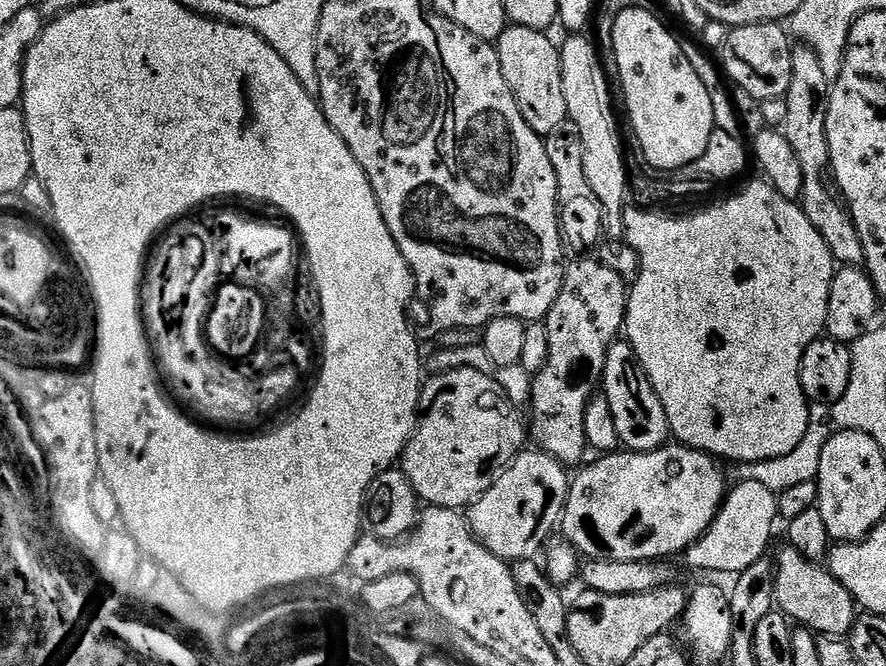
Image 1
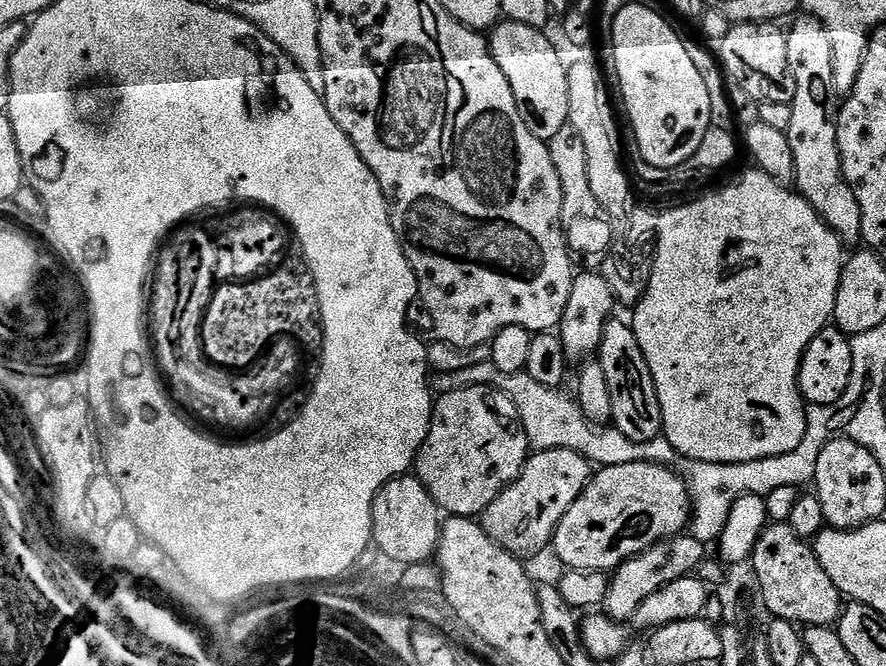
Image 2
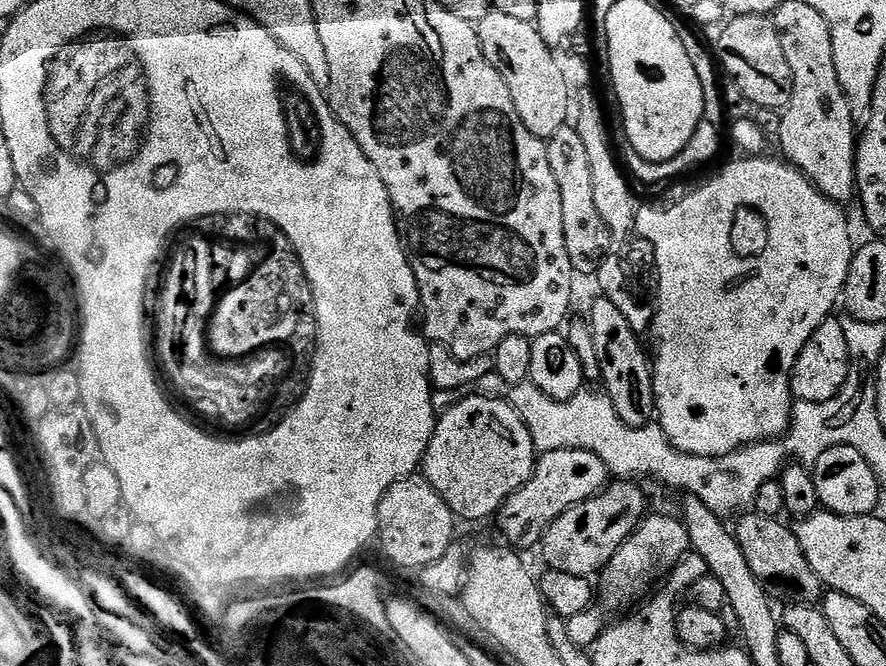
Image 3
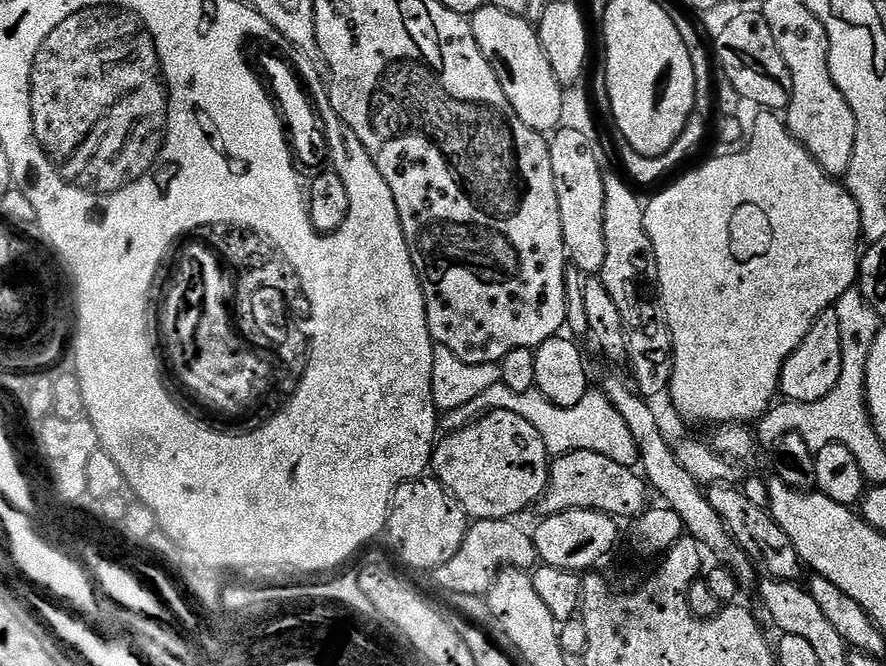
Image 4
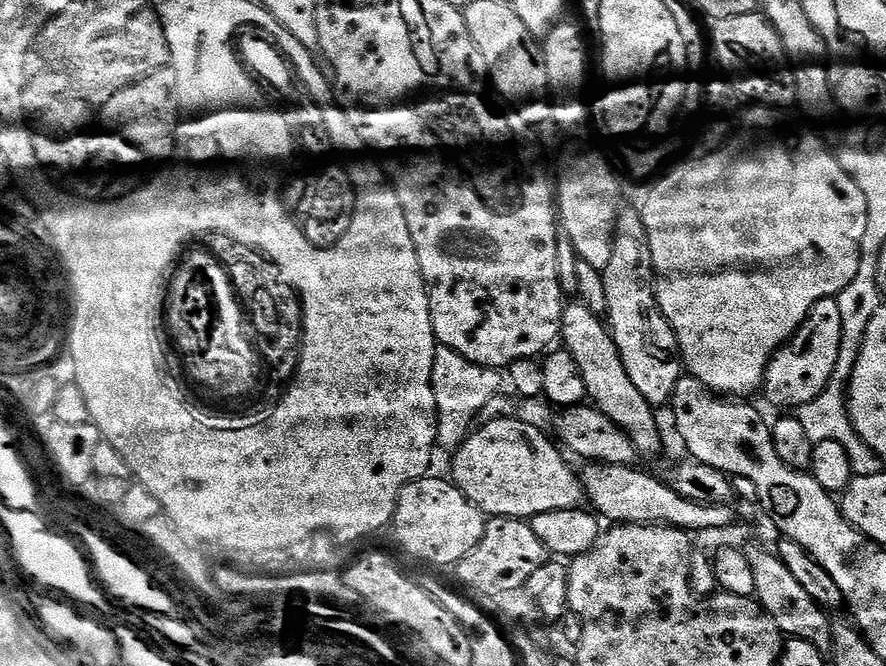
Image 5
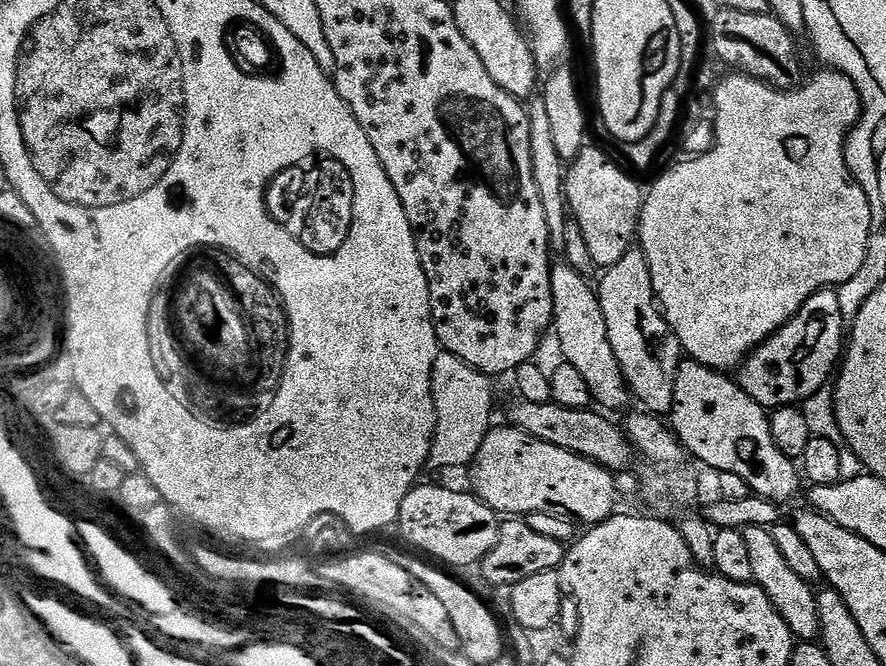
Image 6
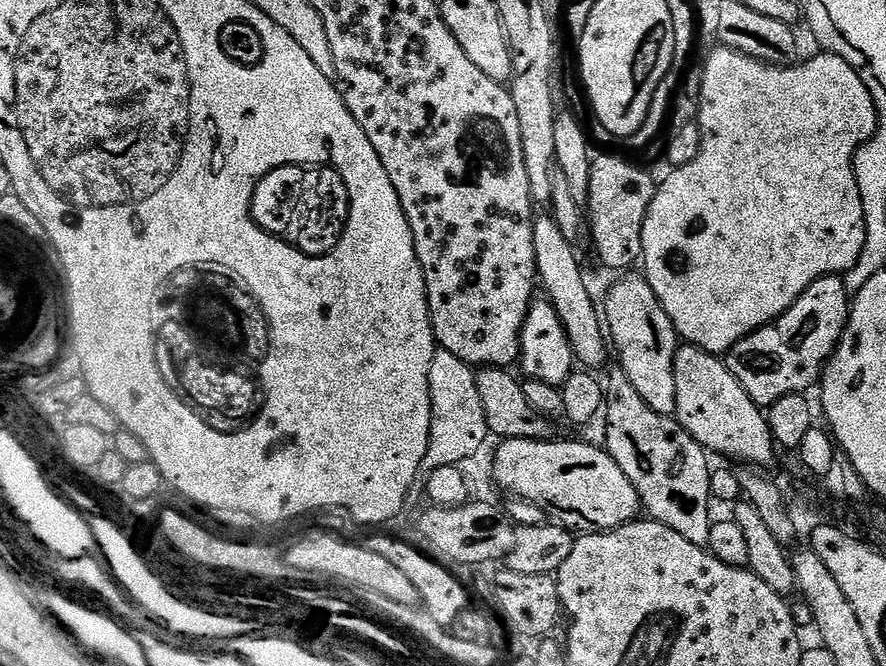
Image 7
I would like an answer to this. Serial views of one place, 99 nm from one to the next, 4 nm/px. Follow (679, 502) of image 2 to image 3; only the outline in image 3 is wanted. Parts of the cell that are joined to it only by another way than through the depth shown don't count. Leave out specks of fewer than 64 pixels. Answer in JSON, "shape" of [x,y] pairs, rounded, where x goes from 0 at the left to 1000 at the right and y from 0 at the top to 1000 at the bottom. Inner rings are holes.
{"shape":[[[709,718],[696,719],[674,745],[667,745],[665,751],[658,751],[656,757],[635,769],[619,791],[612,812],[617,851],[625,859],[668,868],[686,848],[688,838],[693,838],[693,826],[698,826],[698,820],[702,820],[702,814],[716,802],[733,767],[731,751],[718,727],[721,725]]]}

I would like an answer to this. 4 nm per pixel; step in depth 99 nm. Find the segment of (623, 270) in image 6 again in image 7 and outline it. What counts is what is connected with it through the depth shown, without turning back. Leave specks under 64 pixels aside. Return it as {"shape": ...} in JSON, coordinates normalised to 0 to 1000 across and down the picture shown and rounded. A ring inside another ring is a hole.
{"shape":[[[709,411],[705,420],[700,420],[686,438],[682,456],[679,450],[679,474],[684,482],[684,498],[688,506],[690,521],[700,533],[699,551],[703,553],[707,568],[725,592],[725,604],[734,610],[748,625],[762,626],[763,622],[763,563],[761,562],[761,544],[763,542],[763,526],[765,506],[761,482],[747,465],[745,446],[738,441],[736,422],[727,419],[722,411]]]}

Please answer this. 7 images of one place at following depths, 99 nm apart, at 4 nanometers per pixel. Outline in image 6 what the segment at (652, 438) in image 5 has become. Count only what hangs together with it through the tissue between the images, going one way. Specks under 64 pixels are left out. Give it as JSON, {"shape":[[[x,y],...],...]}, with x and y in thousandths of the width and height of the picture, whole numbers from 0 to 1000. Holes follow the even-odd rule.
{"shape":[[[640,393],[624,395],[621,411],[621,435],[623,437],[623,492],[632,509],[632,529],[635,545],[642,547],[660,569],[665,581],[667,599],[674,607],[683,607],[686,613],[704,613],[711,602],[709,575],[702,562],[702,550],[698,550],[698,538],[693,538],[693,520],[688,520],[688,508],[684,495],[684,471],[679,471],[677,446],[674,434],[666,428],[665,416],[652,411]]]}

